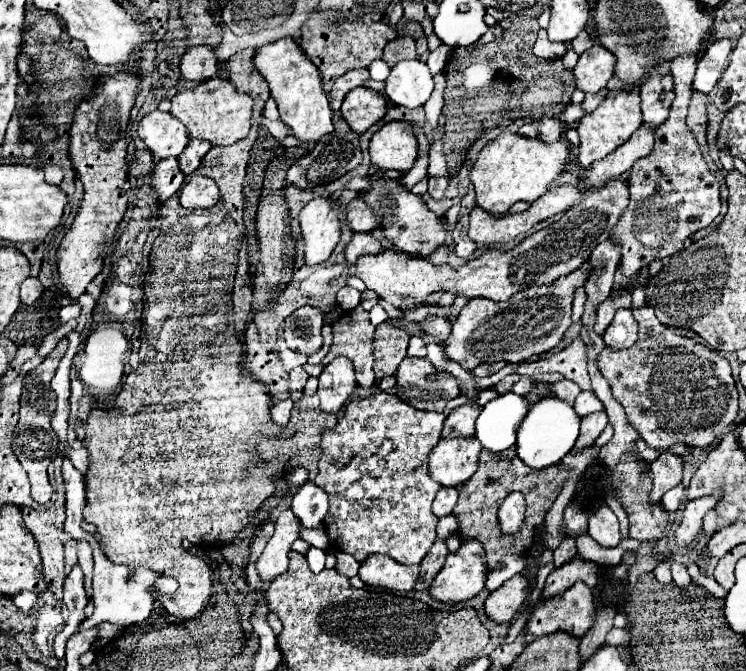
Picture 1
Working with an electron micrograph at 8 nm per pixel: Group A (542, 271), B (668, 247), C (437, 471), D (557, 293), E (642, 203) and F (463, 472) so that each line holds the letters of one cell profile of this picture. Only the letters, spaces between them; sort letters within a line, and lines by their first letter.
A
B E
C F
D

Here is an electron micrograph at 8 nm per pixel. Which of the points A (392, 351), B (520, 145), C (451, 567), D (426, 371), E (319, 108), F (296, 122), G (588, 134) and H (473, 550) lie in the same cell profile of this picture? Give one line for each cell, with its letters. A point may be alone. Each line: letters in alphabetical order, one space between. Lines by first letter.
A
B
C H
D
E F
G

